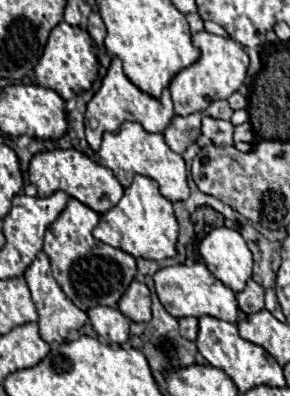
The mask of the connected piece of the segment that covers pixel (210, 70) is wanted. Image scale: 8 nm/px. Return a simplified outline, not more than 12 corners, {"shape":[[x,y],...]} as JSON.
{"shape":[[196,32],[200,60],[170,82],[178,116],[204,112],[244,84],[248,54]]}

